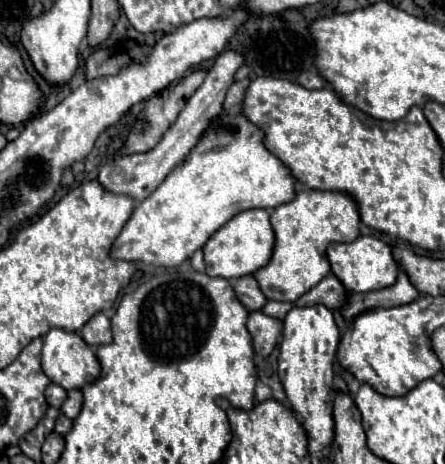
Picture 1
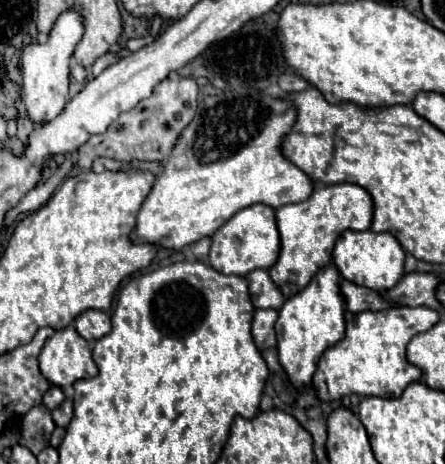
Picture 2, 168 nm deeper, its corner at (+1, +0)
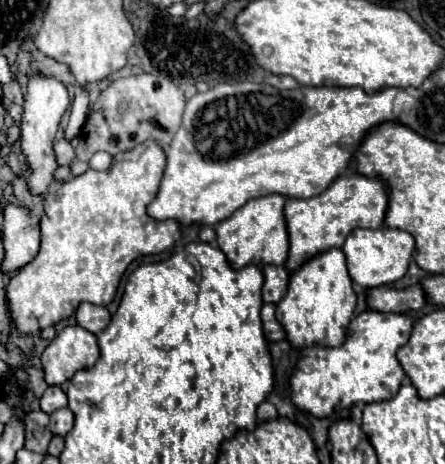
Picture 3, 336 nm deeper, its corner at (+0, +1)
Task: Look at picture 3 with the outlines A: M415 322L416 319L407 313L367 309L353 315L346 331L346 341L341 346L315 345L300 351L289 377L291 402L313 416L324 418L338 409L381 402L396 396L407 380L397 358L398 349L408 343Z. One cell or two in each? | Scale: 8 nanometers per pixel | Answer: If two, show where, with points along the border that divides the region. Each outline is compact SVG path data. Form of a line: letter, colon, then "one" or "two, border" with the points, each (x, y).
A: one

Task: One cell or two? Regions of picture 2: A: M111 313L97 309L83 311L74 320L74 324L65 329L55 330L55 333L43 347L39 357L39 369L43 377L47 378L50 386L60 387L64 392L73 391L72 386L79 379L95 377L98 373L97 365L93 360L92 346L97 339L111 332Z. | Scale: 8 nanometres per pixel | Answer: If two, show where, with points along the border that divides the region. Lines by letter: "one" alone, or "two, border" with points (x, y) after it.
A: two, border (73, 325), (84, 338), (92, 343)

